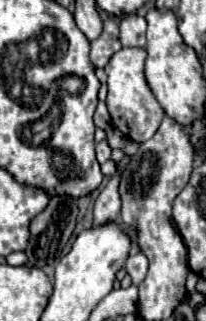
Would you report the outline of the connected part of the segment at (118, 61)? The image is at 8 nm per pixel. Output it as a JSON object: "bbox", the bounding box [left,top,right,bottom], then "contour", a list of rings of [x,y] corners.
{"bbox":[105,48,165,144],"contour":[[[121,48],[119,52],[115,52],[109,60],[109,64],[105,66],[105,72],[109,76],[107,86],[109,86],[109,94],[107,94],[107,108],[113,120],[113,126],[129,140],[143,144],[147,142],[159,128],[165,110],[161,108],[161,104],[157,102],[157,98],[153,96],[145,74],[143,74],[143,64],[145,64],[147,52],[143,48]]]}

